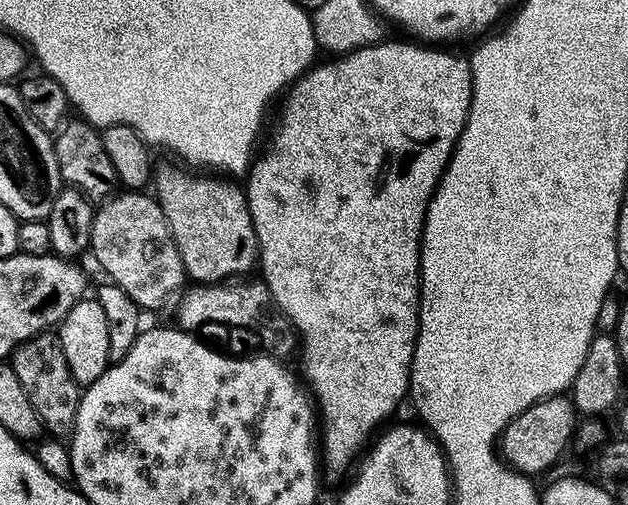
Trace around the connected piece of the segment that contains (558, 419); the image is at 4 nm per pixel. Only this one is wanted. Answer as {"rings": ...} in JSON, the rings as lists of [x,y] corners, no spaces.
{"rings":[[[555,395],[540,399],[506,424],[500,438],[500,456],[517,473],[542,473],[561,459],[566,448],[571,448],[574,431],[579,424],[580,414],[569,396]]]}

